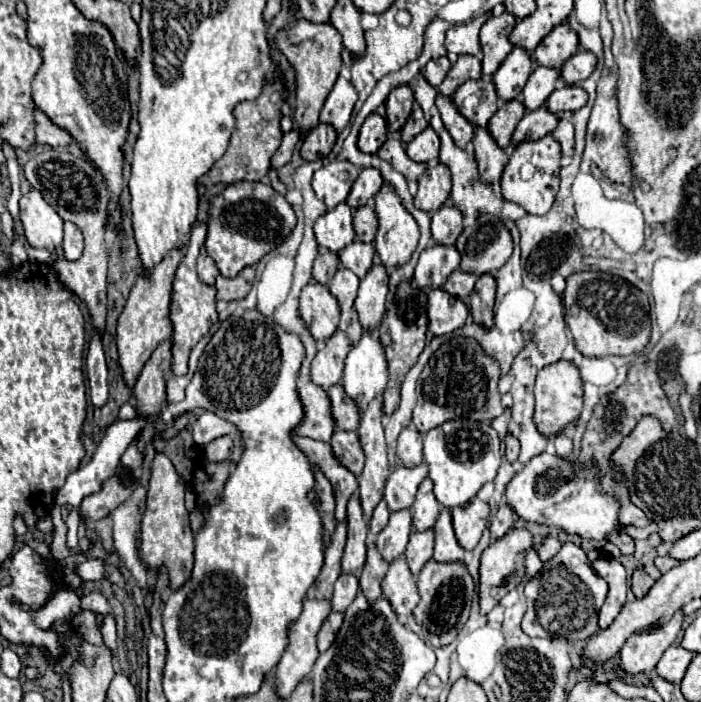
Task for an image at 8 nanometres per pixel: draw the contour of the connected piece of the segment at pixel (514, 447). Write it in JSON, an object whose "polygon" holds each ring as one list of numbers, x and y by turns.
{"polygon":[[508,435,506,437,506,459,514,463,518,459,518,453,520,453,520,443,512,435]]}

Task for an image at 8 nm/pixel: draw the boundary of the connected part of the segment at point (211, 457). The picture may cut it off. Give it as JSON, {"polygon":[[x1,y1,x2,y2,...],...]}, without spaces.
{"polygon":[[218,437,216,441,208,443,204,449,204,455,208,461,226,461,232,453,232,439,230,437]]}

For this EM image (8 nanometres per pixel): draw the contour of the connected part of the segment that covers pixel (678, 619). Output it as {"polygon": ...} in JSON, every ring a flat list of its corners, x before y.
{"polygon":[[678,611,670,623,666,623,660,629,652,629,648,633,636,633,632,635,624,649,620,651,620,663,618,667,626,675,638,675,638,673,650,673,656,663,660,661,662,653,676,641,676,635,682,627,682,611]]}

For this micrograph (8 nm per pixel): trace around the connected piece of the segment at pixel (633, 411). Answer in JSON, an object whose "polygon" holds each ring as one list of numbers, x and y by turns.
{"polygon":[[636,363,628,369,628,379,622,387,618,387,614,393,610,393,608,397,602,397,600,403,594,409,592,419,588,421,588,427,584,431,582,437,582,451,580,451,580,461,592,461,596,459,600,469,604,469,604,493,616,493,616,497,620,497,622,509,620,509,620,525,634,525,634,527,646,527,650,521,644,515,642,509,638,509,632,501,630,501,630,491,624,483,624,475,614,467,612,463,612,453,620,447,622,439,628,437,628,433,636,427,636,423,644,417,644,415,652,415,656,417,664,431,672,431,676,429,676,415,662,391,662,383,660,383,660,367,658,363]]}

